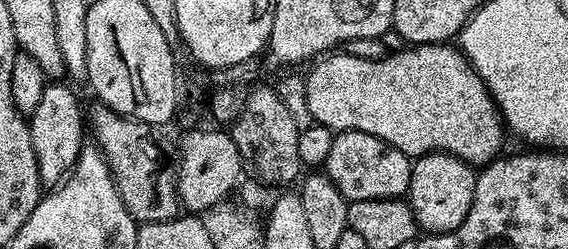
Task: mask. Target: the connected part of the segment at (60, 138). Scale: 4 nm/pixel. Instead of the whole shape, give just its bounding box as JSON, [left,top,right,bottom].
[28,82,84,186]

